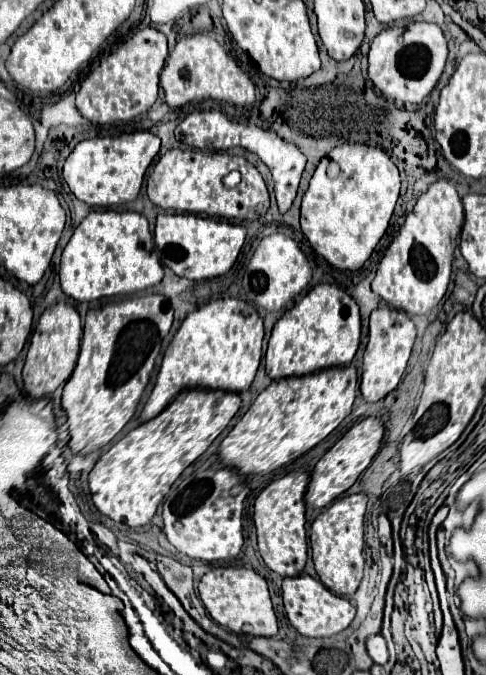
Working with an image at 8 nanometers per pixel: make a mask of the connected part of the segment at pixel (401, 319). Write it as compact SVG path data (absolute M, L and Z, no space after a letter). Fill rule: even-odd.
M379 306L371 312L369 342L363 354L363 374L361 374L361 394L365 402L379 402L391 390L397 388L405 372L407 360L411 356L415 334L417 334L415 324L403 310L395 310L391 306Z

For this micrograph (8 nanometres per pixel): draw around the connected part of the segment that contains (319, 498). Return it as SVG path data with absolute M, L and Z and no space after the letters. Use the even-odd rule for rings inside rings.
M365 418L365 420L357 422L349 432L345 432L345 436L339 442L335 442L323 454L323 458L315 464L307 492L305 492L305 502L313 508L325 508L333 500L337 500L345 490L349 490L353 486L353 482L361 476L361 472L371 464L373 456L379 450L383 434L385 434L385 428L379 418Z

